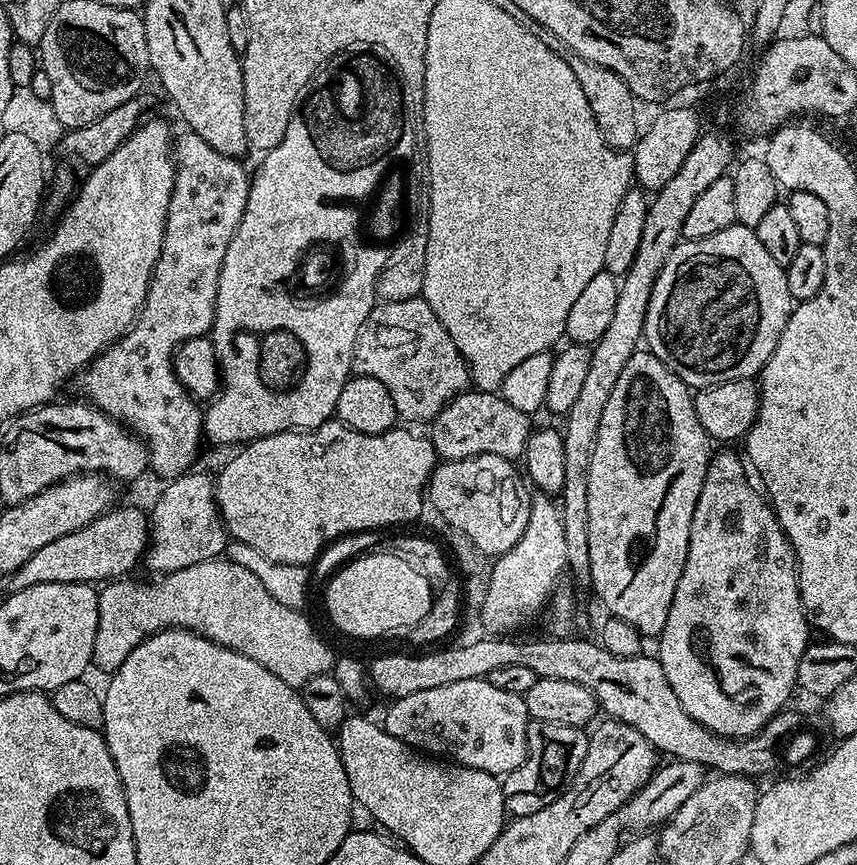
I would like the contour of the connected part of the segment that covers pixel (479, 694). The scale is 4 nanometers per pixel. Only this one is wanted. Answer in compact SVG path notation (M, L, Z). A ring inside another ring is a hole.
M486 678L450 682L450 686L434 686L434 690L418 690L418 694L395 697L389 704L392 705L382 719L384 731L421 753L436 758L451 758L466 768L482 770L497 778L518 770L526 758L530 717L523 695L510 690L498 690L498 686Z

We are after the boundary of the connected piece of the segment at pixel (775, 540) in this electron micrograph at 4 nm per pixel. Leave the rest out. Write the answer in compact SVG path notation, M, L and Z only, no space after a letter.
M717 451L708 463L708 473L702 482L702 494L698 494L698 506L694 510L690 526L690 546L686 554L686 566L682 566L682 578L678 578L678 586L674 590L674 602L670 602L670 614L666 614L666 626L658 637L660 643L658 659L662 670L666 670L666 682L670 682L670 690L674 690L674 694L678 694L678 702L682 702L682 710L686 710L686 714L690 714L694 722L706 726L711 732L737 738L756 735L771 716L775 716L787 705L784 703L791 698L796 688L798 658L802 658L805 648L810 643L808 637L810 625L800 601L796 555L792 552L792 543L780 528L780 523L776 520L776 514L772 511L772 505L766 499L765 493L759 487L756 489L748 485L748 480L744 477L746 464L741 457L740 460L732 452Z

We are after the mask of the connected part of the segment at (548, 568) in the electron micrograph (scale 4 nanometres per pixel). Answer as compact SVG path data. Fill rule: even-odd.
M533 495L530 519L526 522L526 530L522 530L522 538L518 538L510 550L495 557L492 564L490 590L487 591L486 602L481 610L482 622L487 631L492 634L512 634L515 628L534 619L536 612L543 610L556 579L563 572L565 574L567 568L561 509L551 495Z

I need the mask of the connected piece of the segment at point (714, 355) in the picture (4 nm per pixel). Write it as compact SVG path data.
M735 223L731 224L726 230L718 230L718 234L710 234L701 240L684 240L676 245L666 258L665 264L654 282L649 308L646 310L642 340L647 351L654 353L671 372L678 374L678 378L682 378L682 382L693 390L709 388L715 384L730 382L731 380L746 380L759 374L766 361L774 354L774 350L782 338L782 330L786 330L786 322L792 316L793 307L794 301L790 294L790 286L786 286L786 269L778 262L774 262L774 258L770 258L770 253L762 247L762 242L758 242L753 229L744 224Z

